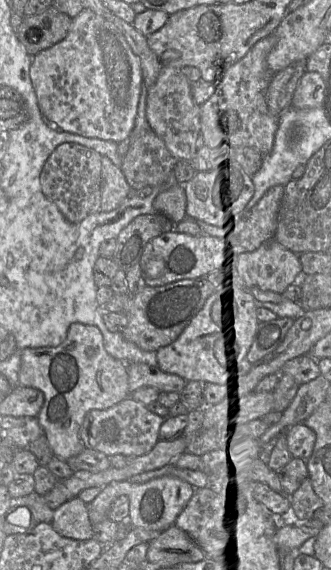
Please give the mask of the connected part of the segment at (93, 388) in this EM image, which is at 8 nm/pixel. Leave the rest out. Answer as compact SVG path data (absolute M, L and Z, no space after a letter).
M72 323L68 328L65 340L56 347L21 350L18 385L31 387L43 393L44 403L36 419L54 456L64 461L76 456L85 448L80 439L80 428L87 413L92 410L108 409L130 394L127 364L106 352L103 336L96 326L83 323Z

